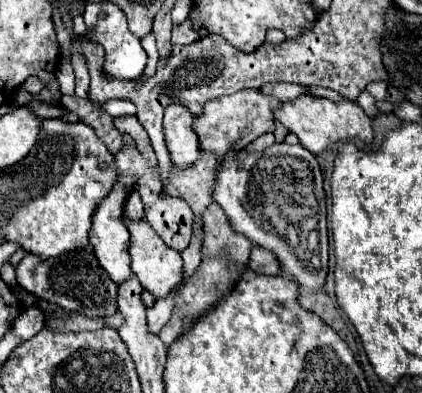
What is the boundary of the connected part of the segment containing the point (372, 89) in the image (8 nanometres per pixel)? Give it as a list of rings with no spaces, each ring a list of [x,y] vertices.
[[[375,81],[367,85],[367,91],[377,99],[377,101],[385,101],[387,99],[387,83],[383,81]]]

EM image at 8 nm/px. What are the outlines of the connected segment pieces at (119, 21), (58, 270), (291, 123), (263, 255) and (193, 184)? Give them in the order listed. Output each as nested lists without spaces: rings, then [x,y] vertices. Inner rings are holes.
[[[109,1],[103,3],[85,3],[85,25],[87,25],[87,33],[85,39],[89,43],[95,43],[97,47],[103,47],[105,51],[105,61],[103,61],[103,73],[121,81],[133,81],[139,79],[145,71],[145,63],[147,63],[147,53],[141,47],[141,41],[129,31],[127,27],[127,19],[123,15],[123,11],[117,5],[111,5]]]
[[[81,249],[75,253],[63,253],[63,257],[55,257],[51,261],[39,261],[39,257],[31,257],[31,253],[27,253],[17,265],[15,275],[19,287],[37,295],[39,299],[57,303],[71,313],[79,311],[87,313],[89,317],[109,317],[117,311],[117,287],[107,273],[99,269],[99,263],[91,251]]]
[[[299,97],[295,101],[283,103],[283,107],[275,109],[275,119],[281,121],[291,133],[299,137],[299,143],[309,149],[313,155],[323,153],[329,145],[339,143],[339,141],[353,141],[359,139],[365,145],[371,145],[373,141],[373,131],[371,131],[371,119],[365,115],[365,111],[353,103],[353,101],[329,101],[323,97]]]
[[[253,247],[251,257],[249,257],[249,269],[253,269],[255,273],[263,273],[263,275],[279,275],[281,263],[275,257],[275,253],[271,253],[269,249]]]
[[[200,147],[198,152],[198,159],[188,169],[180,171],[171,165],[171,185],[182,192],[184,200],[212,200],[217,157],[214,153]]]

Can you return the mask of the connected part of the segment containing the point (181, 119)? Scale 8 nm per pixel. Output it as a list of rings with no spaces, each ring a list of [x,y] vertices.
[[[173,103],[165,107],[163,133],[167,149],[171,153],[171,161],[181,169],[189,167],[197,159],[199,141],[193,131],[193,115],[185,105]]]

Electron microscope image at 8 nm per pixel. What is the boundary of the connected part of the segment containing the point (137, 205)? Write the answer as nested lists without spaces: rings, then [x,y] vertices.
[[[133,187],[125,199],[125,211],[127,215],[131,217],[141,217],[143,215],[143,203],[141,203],[141,197],[139,197],[139,189]]]

